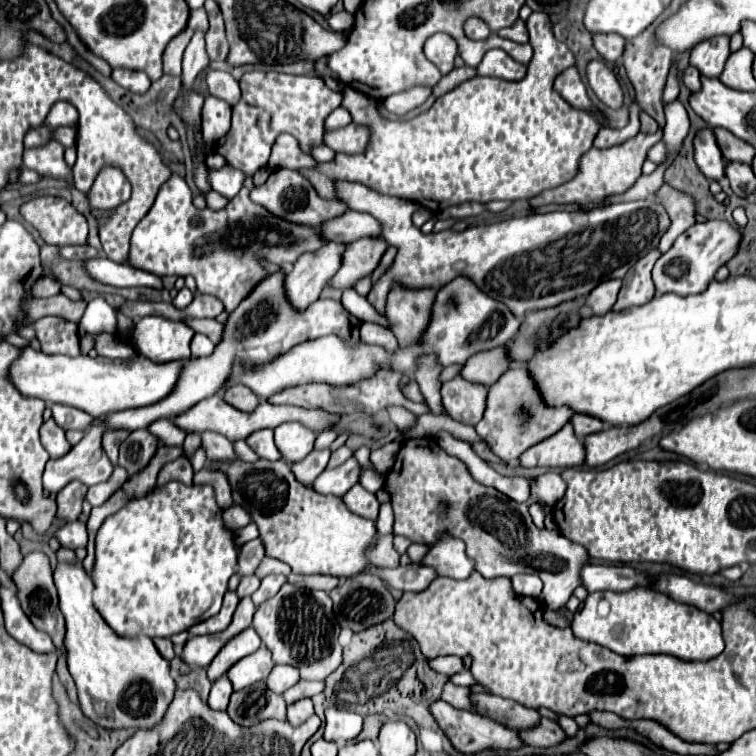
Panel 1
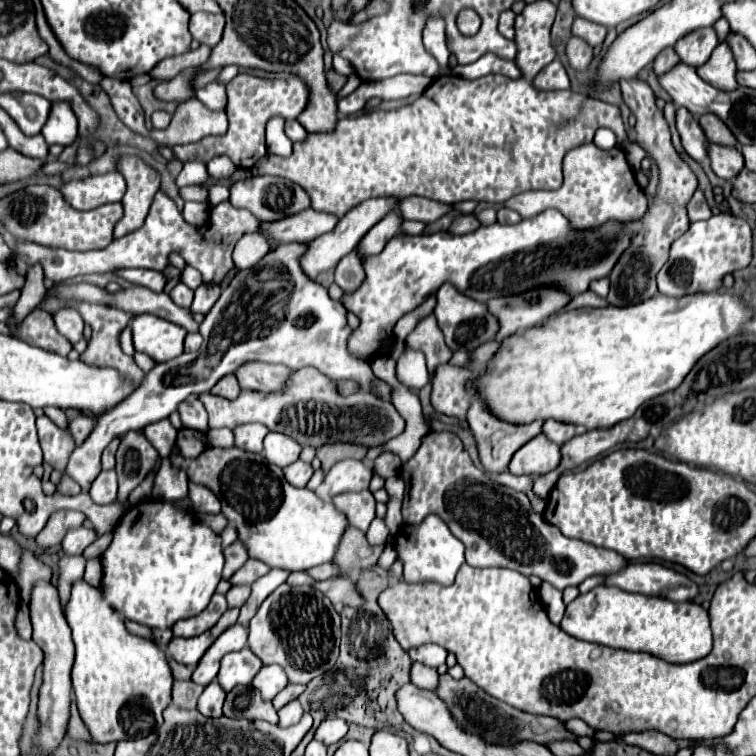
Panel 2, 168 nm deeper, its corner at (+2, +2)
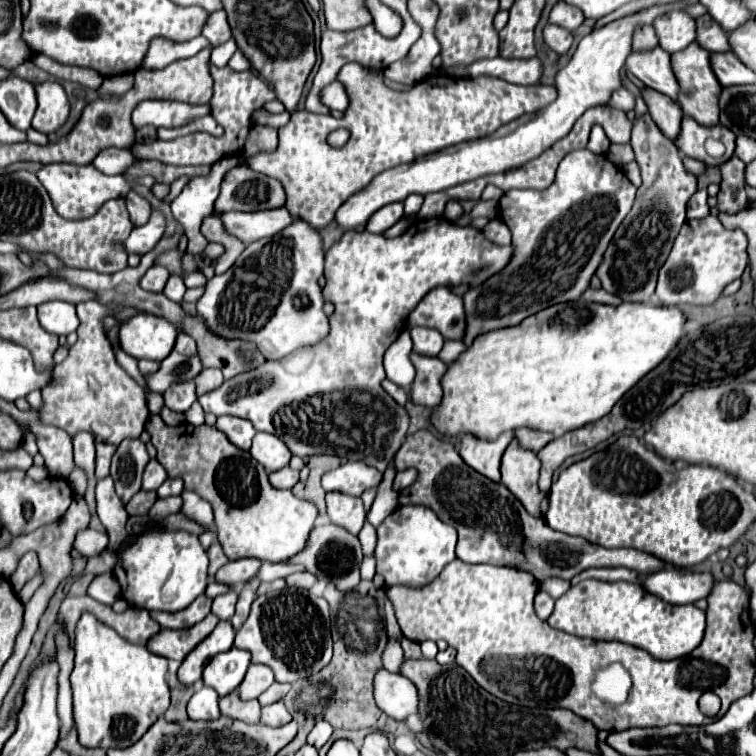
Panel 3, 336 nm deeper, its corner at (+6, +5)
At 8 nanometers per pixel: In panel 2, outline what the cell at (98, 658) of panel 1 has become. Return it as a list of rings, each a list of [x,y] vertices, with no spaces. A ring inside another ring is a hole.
[[[86,580],[72,584],[72,594],[64,608],[64,616],[72,628],[72,640],[76,646],[76,660],[72,668],[76,704],[86,728],[90,730],[92,740],[100,744],[134,740],[158,730],[162,726],[162,712],[170,704],[172,694],[172,672],[164,652],[152,640],[130,634],[124,620],[104,604],[102,592],[90,586]]]

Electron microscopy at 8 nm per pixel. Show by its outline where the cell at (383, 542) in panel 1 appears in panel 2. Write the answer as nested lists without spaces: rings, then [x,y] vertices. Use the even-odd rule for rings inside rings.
[[[348,528],[342,536],[334,562],[340,566],[342,574],[352,574],[358,570],[366,570],[374,562],[378,562],[384,546],[372,546],[366,540],[366,534],[356,528]]]

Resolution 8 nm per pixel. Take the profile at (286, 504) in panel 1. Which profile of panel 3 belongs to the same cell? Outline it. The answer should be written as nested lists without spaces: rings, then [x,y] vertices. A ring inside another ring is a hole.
[[[150,415],[146,423],[146,431],[150,433],[150,441],[156,447],[158,455],[156,459],[164,465],[168,471],[168,477],[180,477],[184,481],[184,487],[188,491],[196,491],[198,495],[204,495],[208,503],[212,503],[214,509],[214,521],[218,529],[218,541],[228,555],[228,559],[242,559],[242,557],[254,557],[260,561],[270,561],[270,563],[280,563],[298,551],[306,547],[308,533],[314,525],[314,519],[318,517],[316,505],[312,505],[306,499],[294,497],[292,491],[280,491],[274,489],[268,483],[268,473],[264,467],[260,467],[258,461],[252,459],[248,451],[242,451],[234,447],[228,437],[218,431],[216,427],[210,425],[190,425],[190,423],[180,423],[176,427],[166,425],[160,415]]]

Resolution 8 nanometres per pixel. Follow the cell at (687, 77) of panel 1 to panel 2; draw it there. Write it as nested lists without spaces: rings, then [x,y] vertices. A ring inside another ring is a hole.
[[[666,48],[664,52],[660,52],[660,56],[654,60],[654,72],[658,76],[666,74],[668,70],[672,70],[676,64],[680,64],[680,58],[678,54],[672,50],[672,48]]]

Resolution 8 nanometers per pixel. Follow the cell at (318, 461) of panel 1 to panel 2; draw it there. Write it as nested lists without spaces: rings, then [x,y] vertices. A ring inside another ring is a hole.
[[[296,460],[294,464],[290,464],[290,466],[284,468],[286,480],[288,480],[292,486],[298,486],[298,488],[304,488],[304,486],[308,484],[308,480],[310,480],[312,474],[314,474],[312,464],[302,462],[302,460]]]

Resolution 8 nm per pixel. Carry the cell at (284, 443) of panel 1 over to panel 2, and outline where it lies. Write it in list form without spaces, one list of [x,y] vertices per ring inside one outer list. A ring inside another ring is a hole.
[[[268,432],[268,436],[264,438],[266,460],[280,466],[280,468],[286,468],[288,464],[296,462],[300,452],[302,452],[302,446],[294,438],[288,438],[286,434]]]

